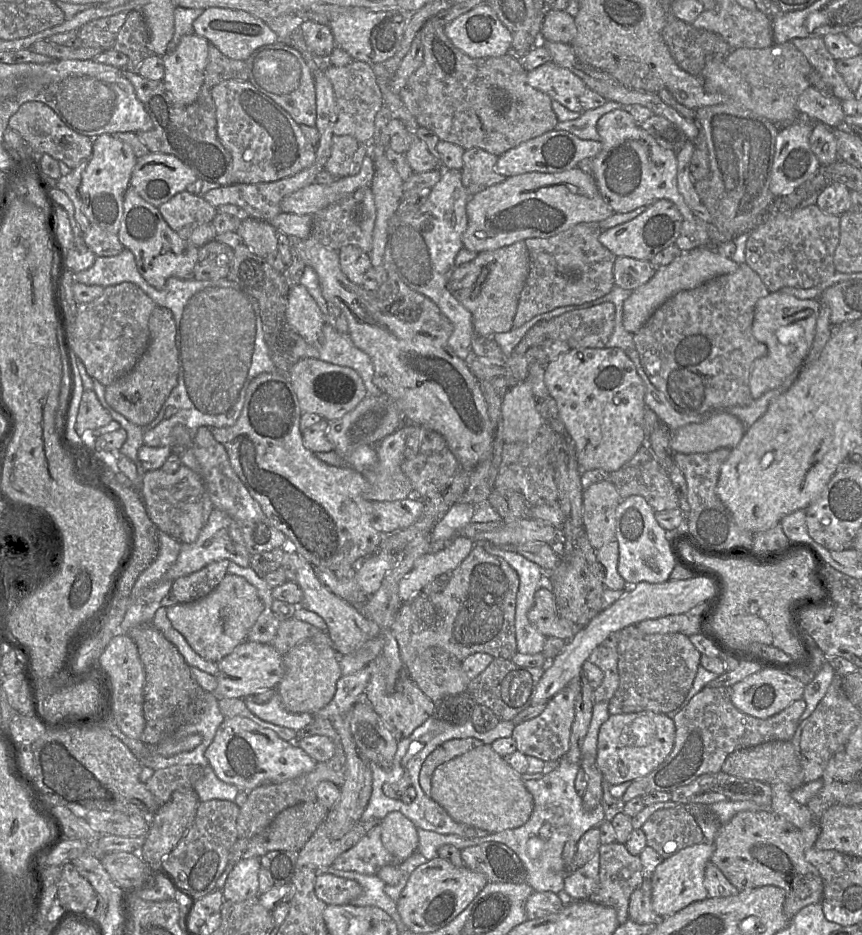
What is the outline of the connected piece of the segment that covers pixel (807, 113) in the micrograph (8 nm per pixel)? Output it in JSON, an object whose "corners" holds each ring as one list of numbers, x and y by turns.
{"corners":[[813,87,801,93,796,108,807,121,822,123,831,129,836,129,844,121,841,101,834,96,825,96]]}

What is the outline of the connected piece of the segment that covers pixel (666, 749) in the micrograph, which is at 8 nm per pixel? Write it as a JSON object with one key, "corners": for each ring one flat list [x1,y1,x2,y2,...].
{"corners":[[642,711,610,715,599,730,596,765,603,779,619,785,648,775,671,753,675,740,675,724,666,714]]}

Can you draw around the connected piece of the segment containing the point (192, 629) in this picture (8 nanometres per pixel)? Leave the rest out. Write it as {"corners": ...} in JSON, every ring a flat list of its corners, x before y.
{"corners":[[226,574,207,596,191,602,167,607,172,627,180,632,192,649,203,659,219,662,247,640,249,630,264,610,257,589,245,578]]}

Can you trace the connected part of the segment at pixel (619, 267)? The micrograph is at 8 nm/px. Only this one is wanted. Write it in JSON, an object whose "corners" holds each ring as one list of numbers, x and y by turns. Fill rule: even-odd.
{"corners":[[616,257,612,272,614,285,629,291,648,282,655,273,649,261,628,257]]}

